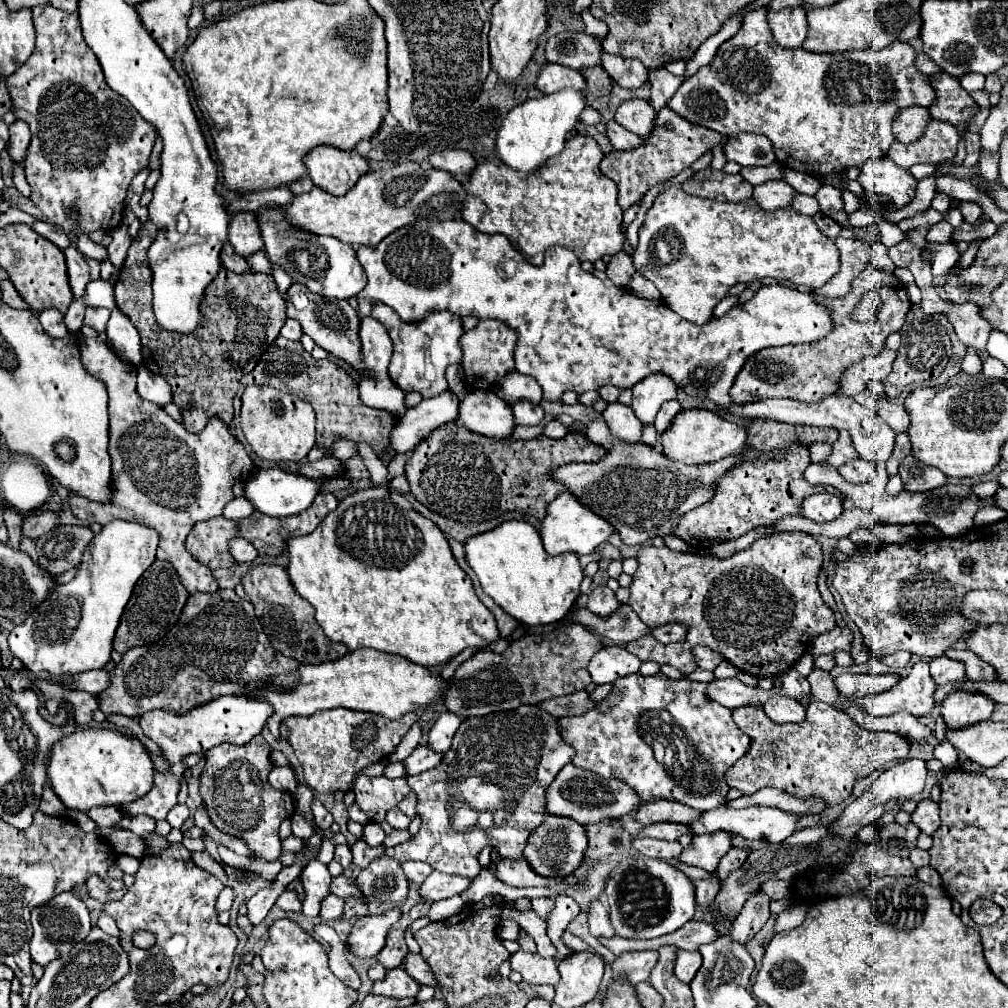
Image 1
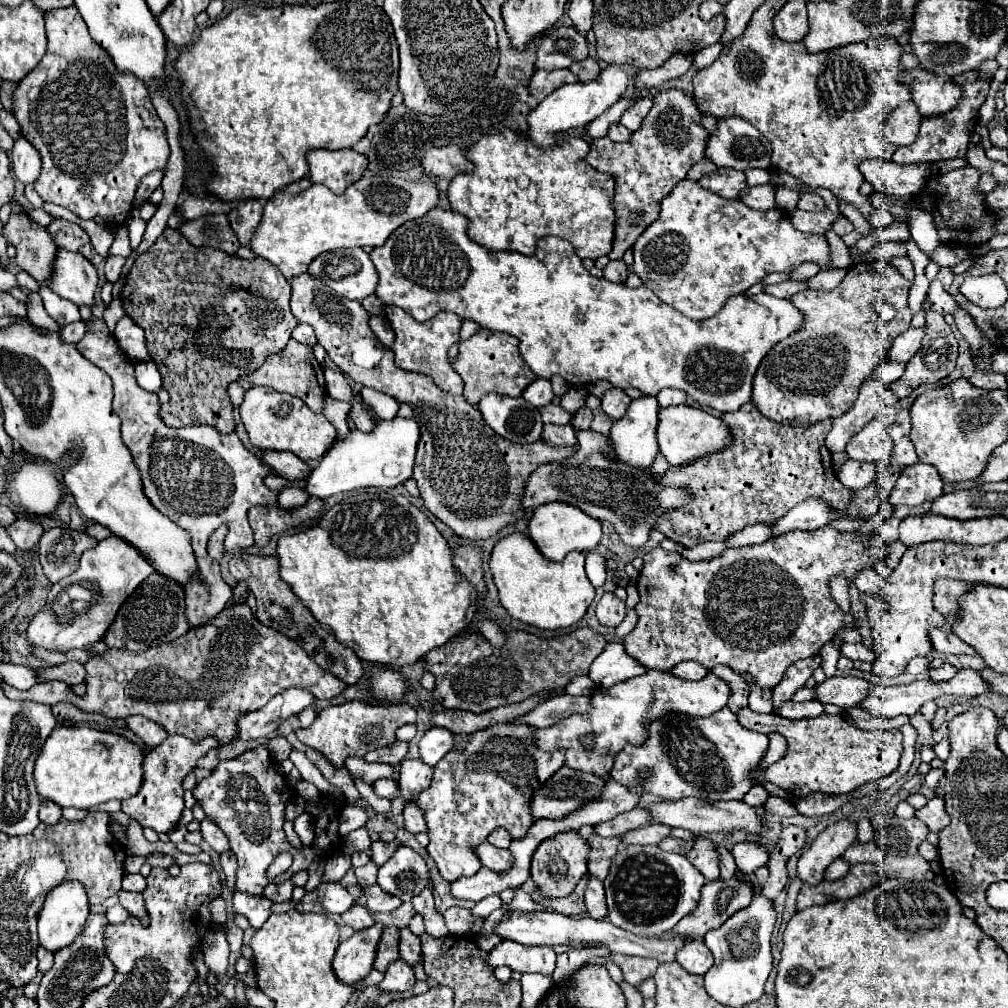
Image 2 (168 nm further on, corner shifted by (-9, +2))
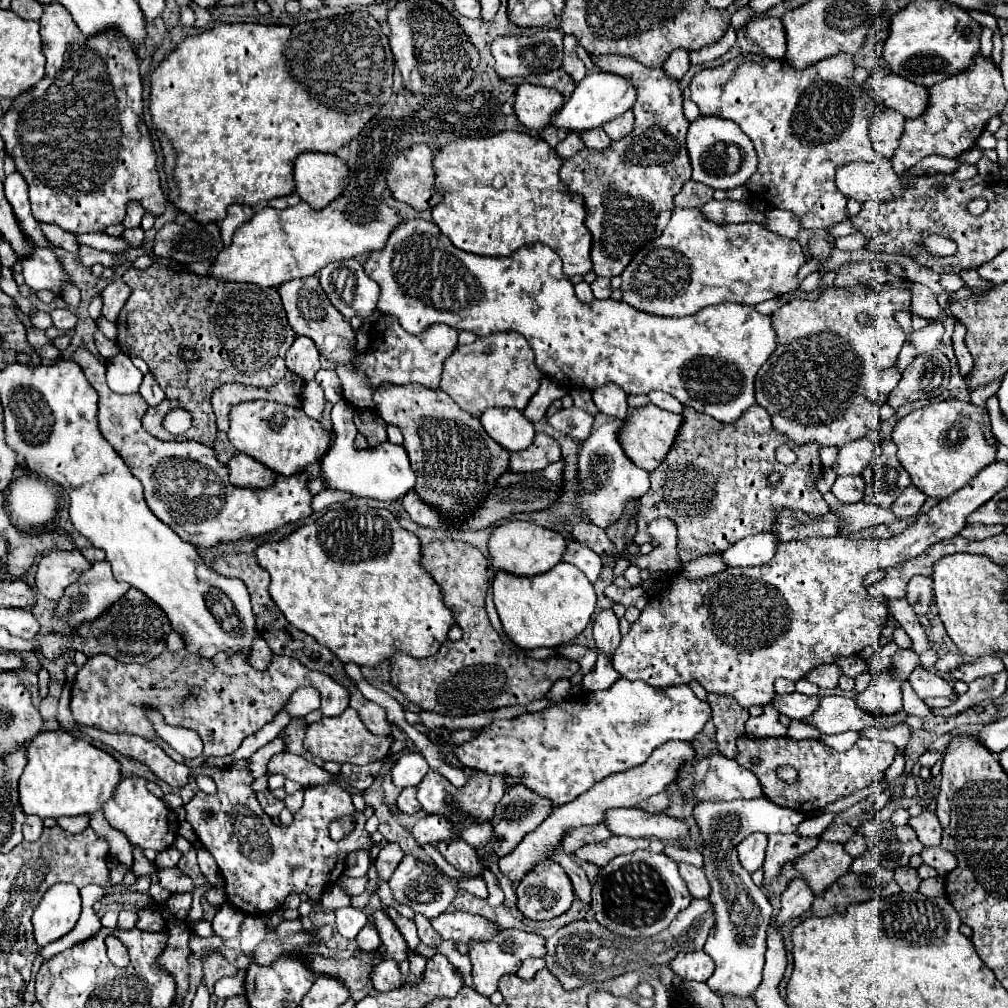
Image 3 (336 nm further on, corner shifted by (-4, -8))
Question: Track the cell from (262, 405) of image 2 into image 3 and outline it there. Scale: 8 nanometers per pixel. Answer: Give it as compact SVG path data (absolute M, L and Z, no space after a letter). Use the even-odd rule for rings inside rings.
M247 401L239 403L231 411L229 441L239 451L245 453L277 475L295 475L315 461L321 461L331 443L329 431L319 425L319 421L309 419L299 407L285 407L275 401Z

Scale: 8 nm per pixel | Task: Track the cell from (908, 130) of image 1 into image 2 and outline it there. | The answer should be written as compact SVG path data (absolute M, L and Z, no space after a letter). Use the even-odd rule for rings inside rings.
M910 101L892 111L884 125L884 135L896 145L912 145L912 141L918 137L918 129L922 123L922 115L918 113L918 107Z

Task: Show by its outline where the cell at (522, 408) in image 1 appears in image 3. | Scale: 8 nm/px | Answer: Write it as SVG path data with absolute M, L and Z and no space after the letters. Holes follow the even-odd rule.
M569 407L569 409L559 409L555 415L551 415L547 421L551 427L555 427L557 431L561 431L563 435L569 435L573 439L587 439L587 435L591 433L591 425L593 425L593 415L579 409L579 407Z

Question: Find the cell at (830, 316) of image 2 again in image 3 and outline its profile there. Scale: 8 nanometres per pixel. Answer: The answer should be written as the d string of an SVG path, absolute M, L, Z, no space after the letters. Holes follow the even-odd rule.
M829 287L817 301L793 299L783 305L773 317L773 329L777 333L777 349L759 369L755 379L755 397L761 407L771 415L773 427L793 439L799 445L817 443L841 447L847 441L857 441L869 431L881 427L877 407L865 399L865 367L893 367L903 347L903 329L895 321L895 311L905 311L911 305L911 291L885 287L885 291L855 287ZM859 311L871 317L871 323L857 323Z

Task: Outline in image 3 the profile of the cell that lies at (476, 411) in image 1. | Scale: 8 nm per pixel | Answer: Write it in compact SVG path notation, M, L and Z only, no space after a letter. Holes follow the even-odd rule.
M487 409L481 423L487 435L507 451L519 451L533 443L533 423L517 409Z

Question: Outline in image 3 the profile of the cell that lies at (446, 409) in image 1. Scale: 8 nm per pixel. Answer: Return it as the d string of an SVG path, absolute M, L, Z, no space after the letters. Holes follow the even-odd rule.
M343 399L333 405L331 421L333 421L337 439L331 445L321 465L325 481L327 481L327 489L341 489L341 491L353 493L355 497L373 497L377 501L395 501L395 499L401 499L405 493L409 493L415 487L415 473L409 465L405 447L383 443L379 447L365 449L365 451L355 449L353 445L355 441L353 407L349 407L349 403L343 403Z

